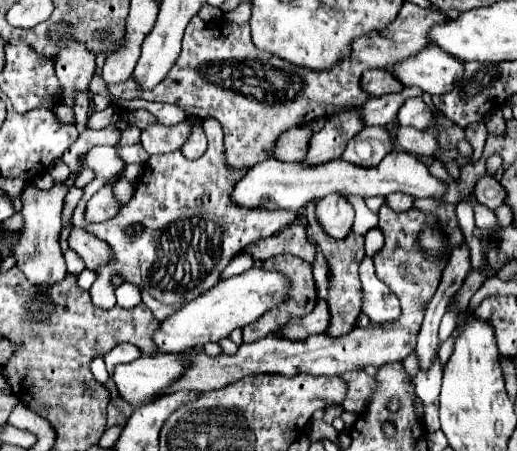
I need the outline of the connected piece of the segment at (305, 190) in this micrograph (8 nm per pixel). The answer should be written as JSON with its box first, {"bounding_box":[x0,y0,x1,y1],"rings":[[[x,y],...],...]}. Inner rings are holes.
{"bounding_box":[232,151,446,209],"rings":[[[392,151],[384,161],[372,169],[360,169],[348,161],[336,159],[324,165],[300,165],[300,163],[282,163],[276,159],[266,159],[248,169],[246,177],[240,179],[232,191],[232,199],[244,207],[266,207],[266,209],[300,209],[312,199],[322,199],[330,193],[336,195],[360,195],[360,197],[386,197],[390,193],[408,193],[412,197],[434,197],[440,199],[446,191],[446,185],[440,179],[434,179],[426,165],[404,151]]]}

